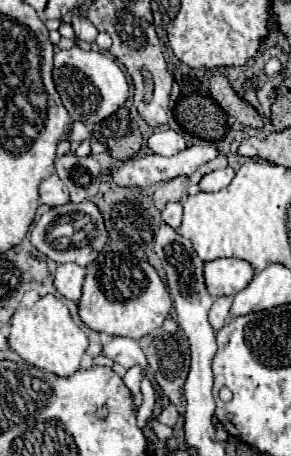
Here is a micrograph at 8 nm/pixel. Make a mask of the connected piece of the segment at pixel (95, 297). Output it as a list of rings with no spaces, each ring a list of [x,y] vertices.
[[[101,251],[99,257],[85,267],[85,271],[87,275],[79,301],[79,315],[89,329],[107,335],[141,339],[163,327],[173,301],[165,283],[147,261],[113,251]]]

